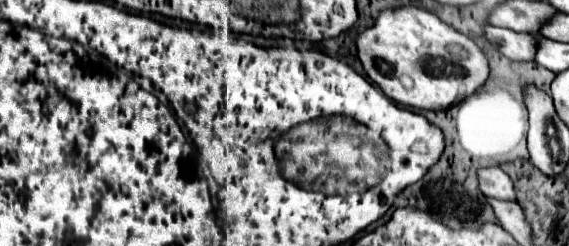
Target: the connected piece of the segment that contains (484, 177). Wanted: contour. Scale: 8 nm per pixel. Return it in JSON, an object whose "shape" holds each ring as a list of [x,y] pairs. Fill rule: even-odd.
{"shape":[[[498,166],[478,170],[478,180],[480,180],[480,190],[486,196],[498,198],[498,200],[504,200],[504,202],[516,202],[514,184],[508,178],[508,174],[504,174]]]}

